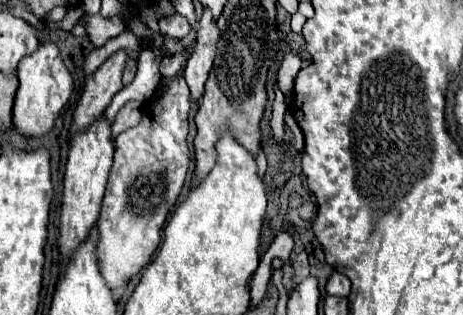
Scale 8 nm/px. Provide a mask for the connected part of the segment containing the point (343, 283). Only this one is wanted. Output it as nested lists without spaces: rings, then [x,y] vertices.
[[[333,273],[331,279],[327,281],[327,295],[335,297],[349,297],[351,293],[351,281],[343,273]]]

